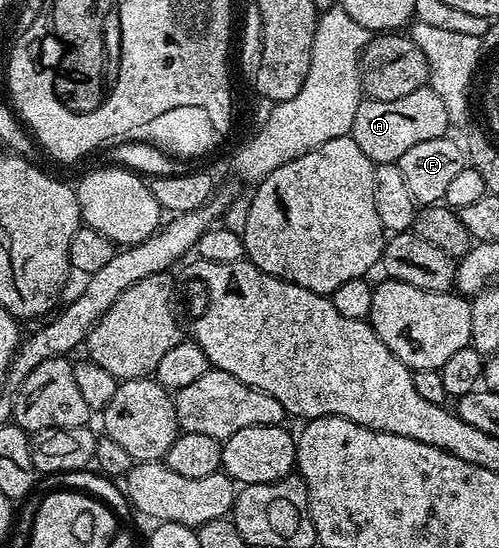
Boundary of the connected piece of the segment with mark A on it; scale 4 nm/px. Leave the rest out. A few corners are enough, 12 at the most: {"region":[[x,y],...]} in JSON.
{"region":[[430,87],[363,99],[350,136],[376,165],[452,128]]}

